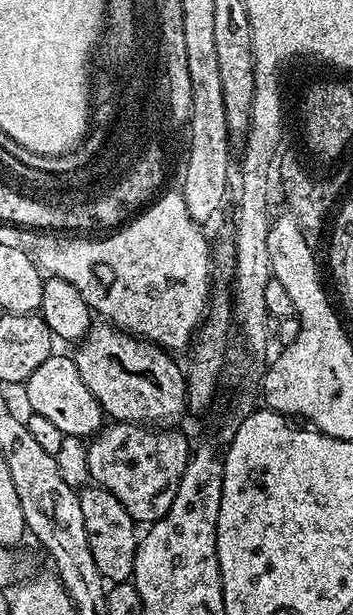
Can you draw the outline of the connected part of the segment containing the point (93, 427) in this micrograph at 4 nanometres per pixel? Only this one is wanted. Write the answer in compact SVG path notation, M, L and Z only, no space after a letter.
M53 355L35 368L30 379L22 386L24 400L28 402L28 408L33 413L43 415L50 419L58 431L62 431L65 437L91 438L100 432L106 421L106 414L100 401L94 399L90 387L82 383L82 375L78 375L78 367L71 356L59 357Z

